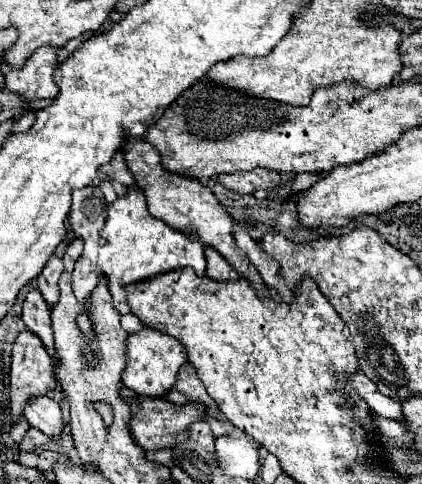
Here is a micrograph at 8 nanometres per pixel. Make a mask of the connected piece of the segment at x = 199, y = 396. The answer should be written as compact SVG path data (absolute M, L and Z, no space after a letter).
M190 362L182 364L182 368L178 370L178 376L176 376L176 384L162 398L166 398L168 402L174 402L174 404L202 402L210 416L218 416L216 402L208 396L204 384L198 380L196 370L194 370L194 366Z

